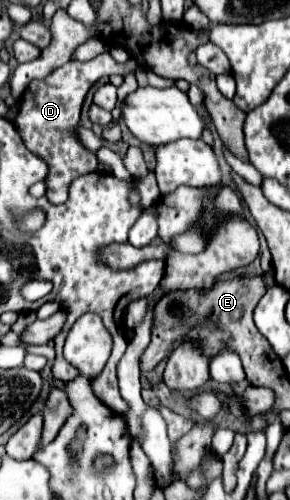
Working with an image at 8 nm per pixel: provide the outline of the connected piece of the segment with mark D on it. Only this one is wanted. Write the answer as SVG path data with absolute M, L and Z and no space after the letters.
M108 52L102 56L96 56L94 60L88 60L86 64L76 64L74 60L66 62L60 68L54 68L44 80L32 80L22 94L20 100L20 112L16 118L16 128L22 136L24 146L34 152L36 156L44 158L46 164L50 164L50 172L46 176L48 190L46 196L52 204L66 202L68 196L68 184L76 176L82 176L86 172L98 170L98 156L96 152L88 150L80 138L78 138L78 124L80 124L80 112L84 98L88 90L102 78L110 74L124 74L126 70L134 70L136 64L130 58L126 64L118 64Z

